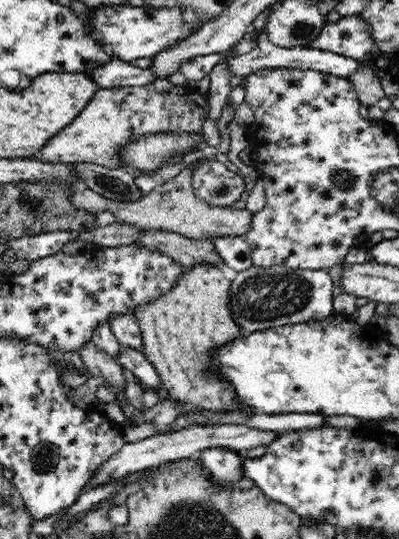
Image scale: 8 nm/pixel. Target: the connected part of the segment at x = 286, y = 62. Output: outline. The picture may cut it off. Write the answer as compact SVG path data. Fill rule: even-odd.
M261 32L256 39L256 47L243 54L236 56L229 62L227 69L232 76L248 77L250 74L264 72L266 69L293 68L298 70L313 70L321 73L328 73L337 77L348 77L357 72L364 62L355 61L353 58L346 58L344 55L334 54L326 50L318 50L315 47L281 48L266 38L265 32Z

